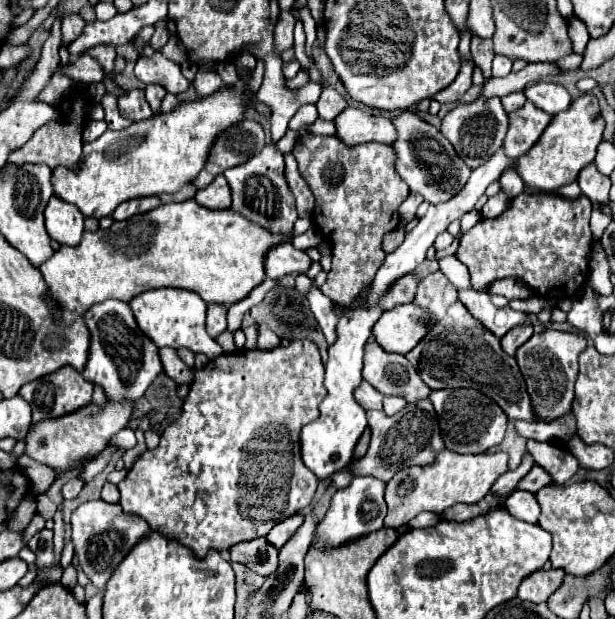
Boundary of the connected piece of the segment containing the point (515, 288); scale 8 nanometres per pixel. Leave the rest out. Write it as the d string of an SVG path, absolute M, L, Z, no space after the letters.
M499 279L491 283L489 287L491 295L503 295L507 299L527 299L531 295L531 289L517 279Z

